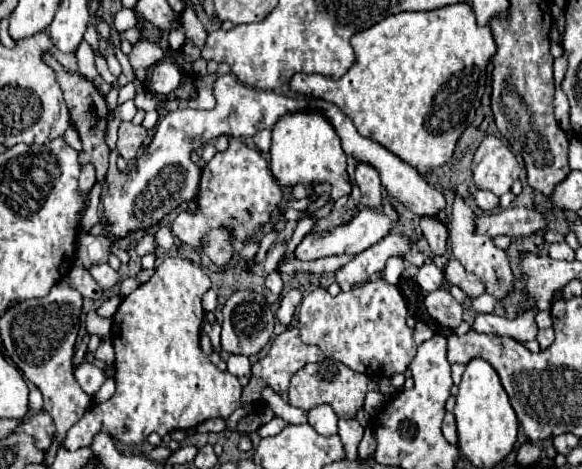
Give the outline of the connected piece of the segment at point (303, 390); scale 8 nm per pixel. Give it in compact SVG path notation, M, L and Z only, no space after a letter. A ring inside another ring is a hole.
M325 359L321 363L309 363L303 369L299 369L293 375L293 379L291 379L291 385L289 385L289 405L307 411L309 407L315 407L317 403L329 403L337 411L339 417L353 419L357 415L357 411L363 409L367 383L369 383L367 375L357 373L357 371L345 367L339 361Z

